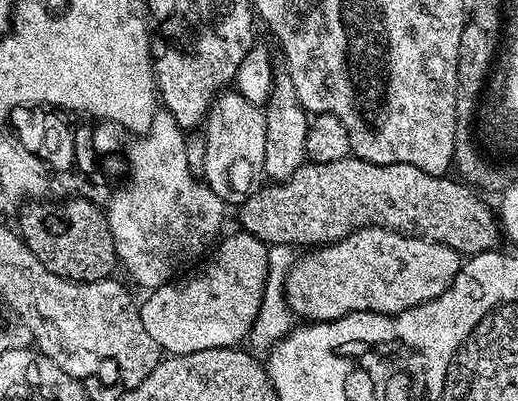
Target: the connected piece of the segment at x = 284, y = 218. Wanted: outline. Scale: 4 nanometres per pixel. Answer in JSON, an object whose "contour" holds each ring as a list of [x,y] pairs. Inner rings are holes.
{"contour":[[[349,155],[345,159],[337,159],[337,163],[305,163],[299,170],[289,179],[277,181],[274,183],[264,184],[255,190],[246,201],[242,202],[239,213],[239,221],[242,232],[252,233],[259,241],[263,241],[268,247],[272,245],[289,245],[298,247],[298,245],[307,245],[303,247],[318,247],[321,245],[331,245],[341,238],[347,237],[351,233],[356,233],[358,229],[363,229],[367,225],[376,225],[382,229],[394,229],[396,233],[405,233],[409,237],[422,237],[424,241],[436,241],[442,245],[448,245],[460,255],[471,255],[471,229],[491,229],[489,223],[489,215],[493,212],[492,206],[487,206],[482,201],[484,198],[480,196],[474,188],[468,187],[464,182],[458,179],[452,179],[450,176],[434,177],[425,171],[421,171],[417,167],[413,167],[409,163],[397,163],[396,165],[378,165],[377,163],[369,163],[354,155]]]}

